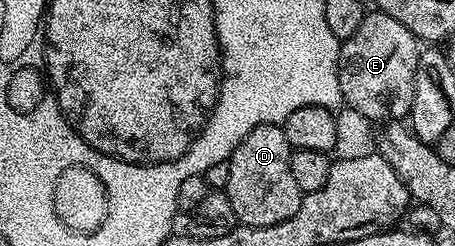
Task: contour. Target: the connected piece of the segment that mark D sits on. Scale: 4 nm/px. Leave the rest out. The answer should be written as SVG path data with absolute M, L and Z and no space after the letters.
M259 124L235 148L229 157L229 171L224 192L235 208L235 216L242 226L270 226L279 224L299 212L302 200L299 184L291 177L289 155L291 147L280 125Z

